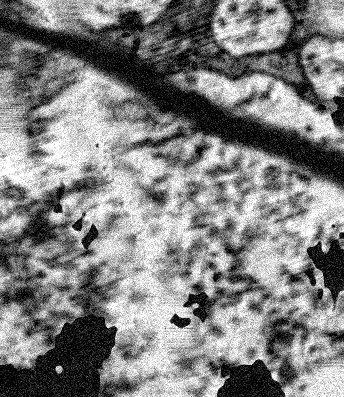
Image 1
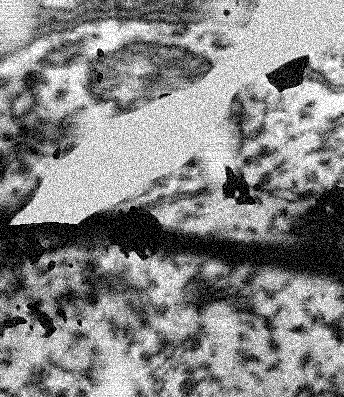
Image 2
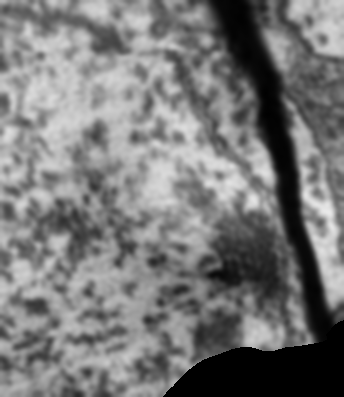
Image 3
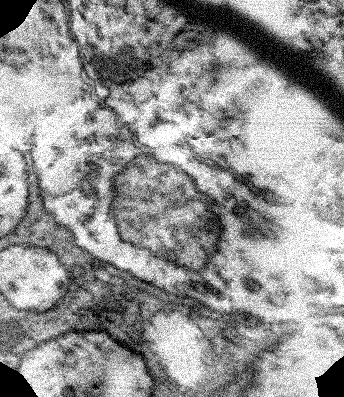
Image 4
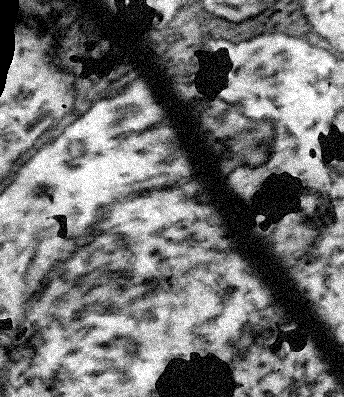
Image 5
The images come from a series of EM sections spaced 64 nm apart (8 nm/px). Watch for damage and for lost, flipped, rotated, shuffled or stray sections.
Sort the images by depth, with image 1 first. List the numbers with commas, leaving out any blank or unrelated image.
1, 5, 4, 2, 3

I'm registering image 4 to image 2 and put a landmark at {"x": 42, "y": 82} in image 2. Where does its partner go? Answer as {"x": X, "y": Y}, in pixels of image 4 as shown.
{"x": 245, "y": 275}

